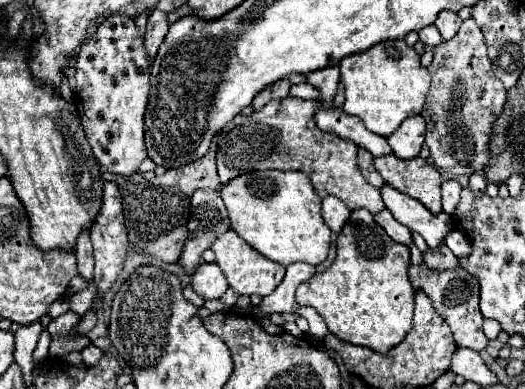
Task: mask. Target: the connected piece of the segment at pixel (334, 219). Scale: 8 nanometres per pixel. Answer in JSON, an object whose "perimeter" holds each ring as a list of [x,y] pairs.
{"perimeter":[[[327,196],[323,200],[323,218],[333,232],[341,232],[341,228],[347,224],[349,216],[351,216],[351,210],[339,198]]]}

